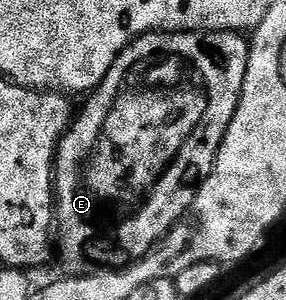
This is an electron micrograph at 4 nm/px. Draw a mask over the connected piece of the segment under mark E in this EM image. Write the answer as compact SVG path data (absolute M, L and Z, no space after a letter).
M146 32L144 36L138 36L124 52L120 52L106 78L84 99L87 101L84 102L83 109L74 113L71 126L61 138L59 149L55 151L54 227L57 229L57 260L59 256L68 273L90 274L96 270L122 270L149 254L149 250L153 250L186 217L199 193L199 185L213 170L219 147L229 130L229 122L233 122L233 114L245 86L245 70L249 66L250 53L248 37L241 32Z

